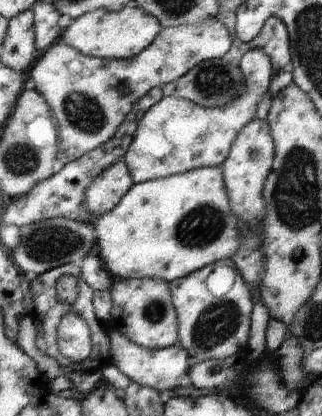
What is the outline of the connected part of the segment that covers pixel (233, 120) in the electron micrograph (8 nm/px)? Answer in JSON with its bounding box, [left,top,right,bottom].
[123,50,275,183]

